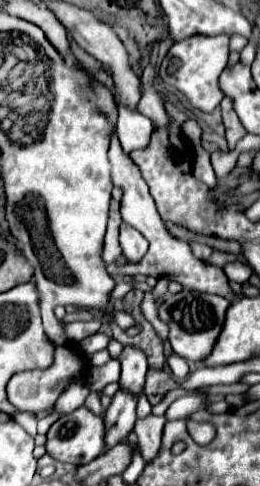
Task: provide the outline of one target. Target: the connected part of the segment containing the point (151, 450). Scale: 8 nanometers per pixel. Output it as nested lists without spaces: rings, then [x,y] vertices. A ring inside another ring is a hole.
[[[150,414],[144,420],[136,420],[134,432],[138,434],[140,454],[142,454],[144,462],[152,462],[152,458],[156,458],[156,454],[160,452],[164,424],[166,424],[166,418],[164,416],[154,416],[154,414]]]

